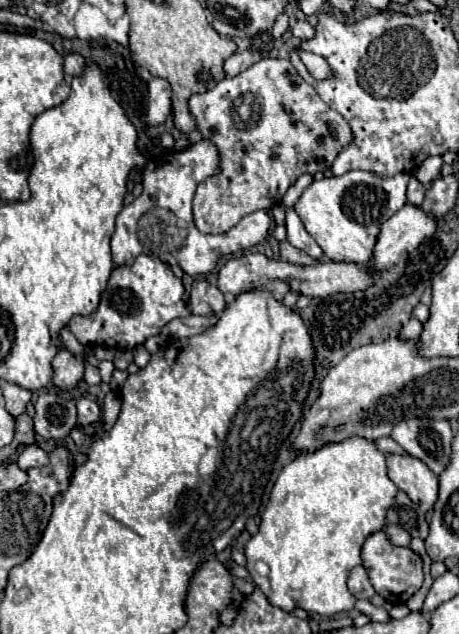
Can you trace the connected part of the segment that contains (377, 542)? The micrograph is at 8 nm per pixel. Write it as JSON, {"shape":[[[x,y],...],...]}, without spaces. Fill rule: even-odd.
{"shape":[[[376,531],[374,535],[366,539],[364,549],[362,549],[362,561],[364,561],[362,565],[366,567],[376,593],[382,595],[390,605],[406,603],[422,587],[422,581],[424,581],[422,557],[414,553],[410,547],[392,545],[384,531]]]}

